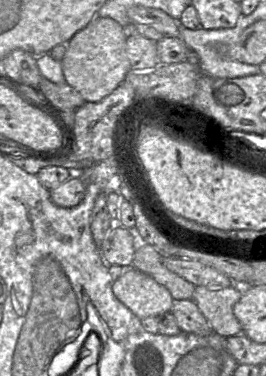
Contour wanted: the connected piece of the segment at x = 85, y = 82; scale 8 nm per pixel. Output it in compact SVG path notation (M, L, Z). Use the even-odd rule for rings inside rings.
M109 17L91 20L86 27L77 31L66 44L61 60L66 83L75 89L85 102L99 102L111 94L131 70L126 52L128 31Z

